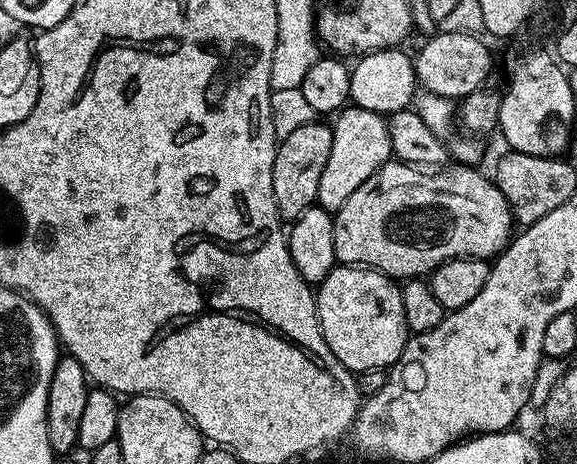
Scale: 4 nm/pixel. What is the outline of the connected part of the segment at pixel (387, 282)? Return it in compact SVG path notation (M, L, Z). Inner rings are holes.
M335 265L316 290L318 323L324 340L351 372L393 367L404 352L408 331L399 283L388 274L364 266Z

